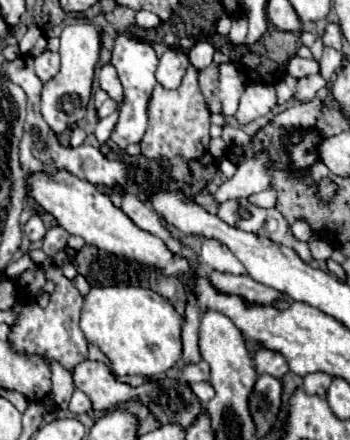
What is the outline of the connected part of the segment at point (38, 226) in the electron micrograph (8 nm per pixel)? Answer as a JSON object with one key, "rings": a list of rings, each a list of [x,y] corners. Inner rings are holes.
{"rings":[[[34,214],[34,216],[26,222],[26,226],[24,226],[24,234],[26,234],[32,242],[44,238],[44,234],[46,234],[46,226],[44,226],[44,222],[42,222],[42,218],[40,218],[38,214]]]}

